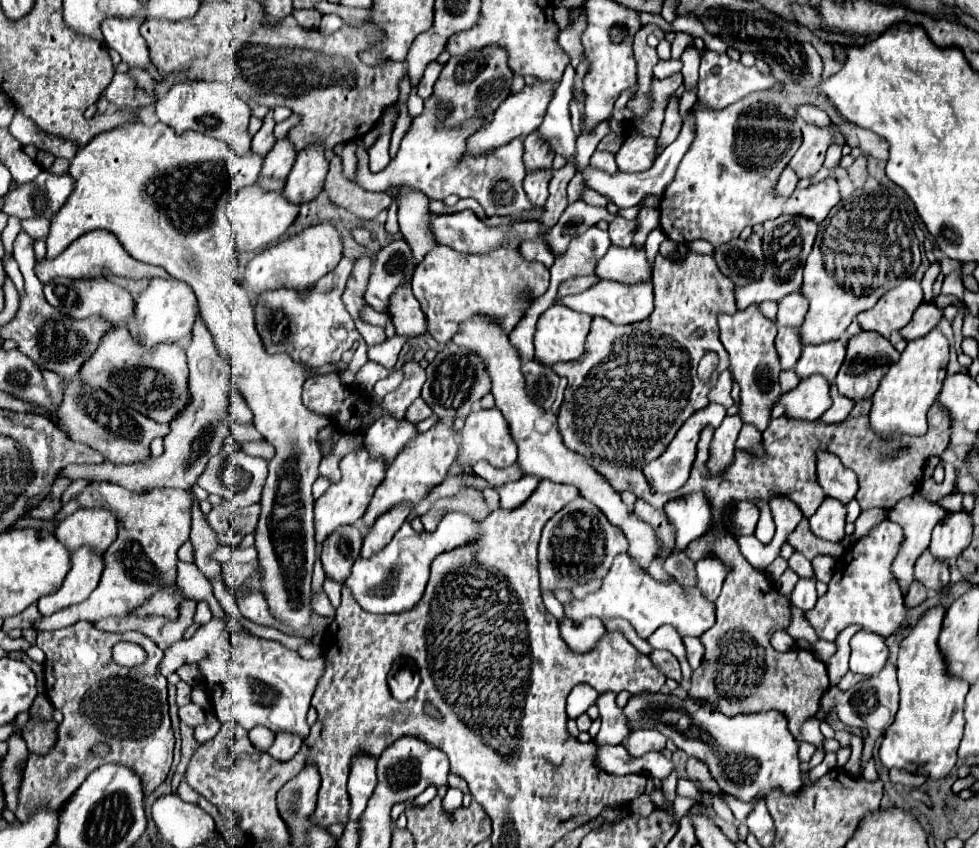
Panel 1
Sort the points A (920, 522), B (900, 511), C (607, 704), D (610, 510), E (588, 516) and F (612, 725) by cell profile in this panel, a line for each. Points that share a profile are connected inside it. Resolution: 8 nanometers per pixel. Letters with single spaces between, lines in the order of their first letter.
A B
C F
D
E

